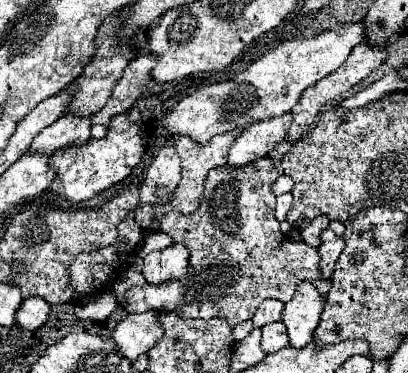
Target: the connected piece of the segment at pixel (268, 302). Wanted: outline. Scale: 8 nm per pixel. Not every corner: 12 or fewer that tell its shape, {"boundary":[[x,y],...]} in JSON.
{"boundary":[[264,299],[254,315],[254,327],[280,321],[284,303]]}

